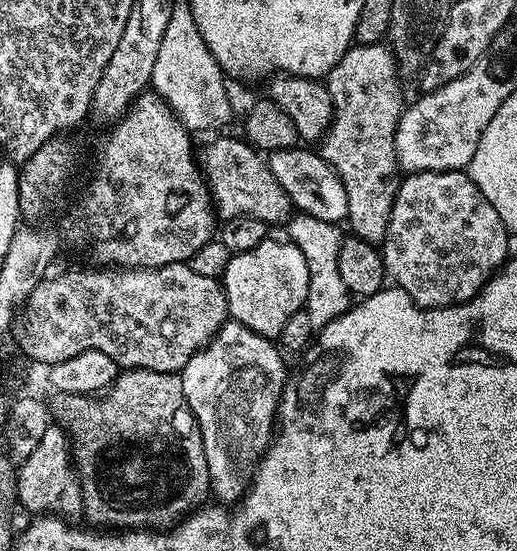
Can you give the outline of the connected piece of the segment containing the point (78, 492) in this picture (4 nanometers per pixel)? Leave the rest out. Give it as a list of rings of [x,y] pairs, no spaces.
[[[56,424],[47,426],[45,436],[41,438],[41,443],[33,450],[33,455],[29,455],[18,466],[16,475],[16,495],[18,504],[31,512],[31,515],[50,515],[62,517],[68,523],[75,523],[83,517],[83,486],[79,483],[79,475],[75,472],[73,464],[73,454],[71,452],[71,442],[64,430]]]

